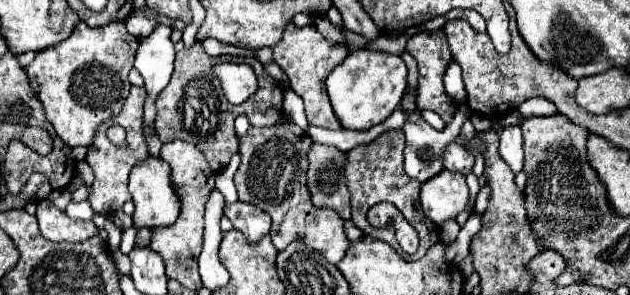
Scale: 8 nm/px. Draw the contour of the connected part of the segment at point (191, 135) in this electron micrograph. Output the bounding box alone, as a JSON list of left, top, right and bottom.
[155,41,241,171]

